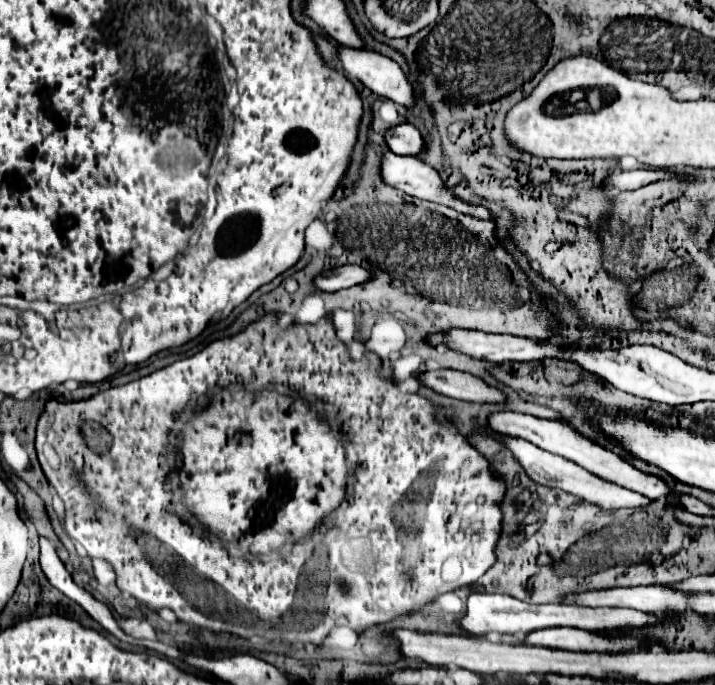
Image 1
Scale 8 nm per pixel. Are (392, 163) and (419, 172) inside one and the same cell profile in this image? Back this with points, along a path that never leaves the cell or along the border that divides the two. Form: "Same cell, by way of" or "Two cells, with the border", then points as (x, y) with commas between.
Same cell, by way of (406, 164)

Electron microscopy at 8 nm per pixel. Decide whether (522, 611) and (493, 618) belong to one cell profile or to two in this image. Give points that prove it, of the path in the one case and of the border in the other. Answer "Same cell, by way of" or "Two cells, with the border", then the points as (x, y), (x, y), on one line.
Same cell, by way of (509, 622)

